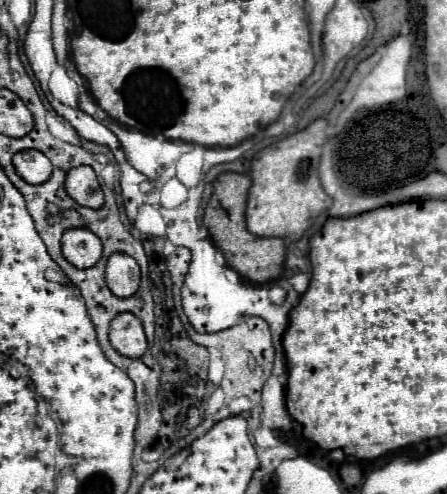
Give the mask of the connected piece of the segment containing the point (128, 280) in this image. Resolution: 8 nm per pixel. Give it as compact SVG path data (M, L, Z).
M112 254L106 264L106 284L118 298L130 298L140 286L140 268L136 260L124 254Z

